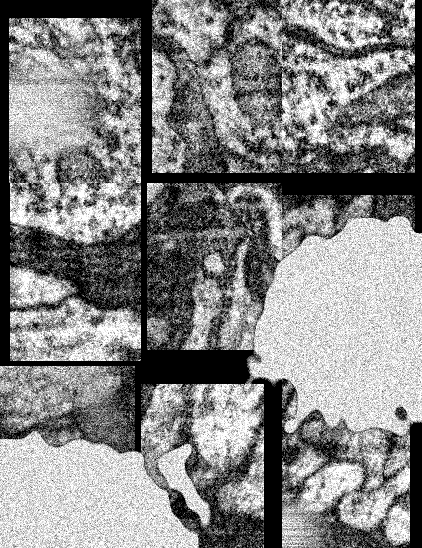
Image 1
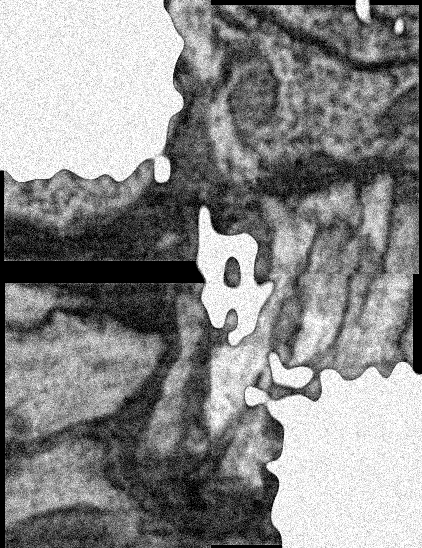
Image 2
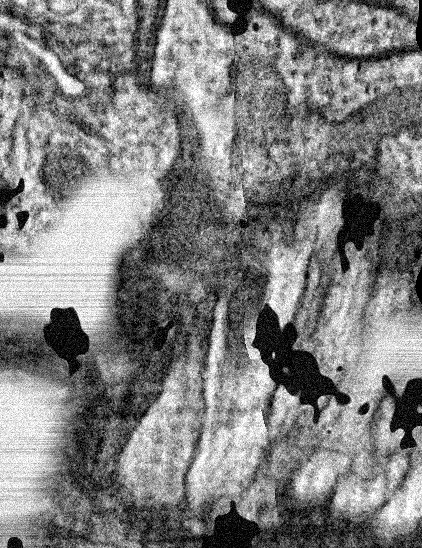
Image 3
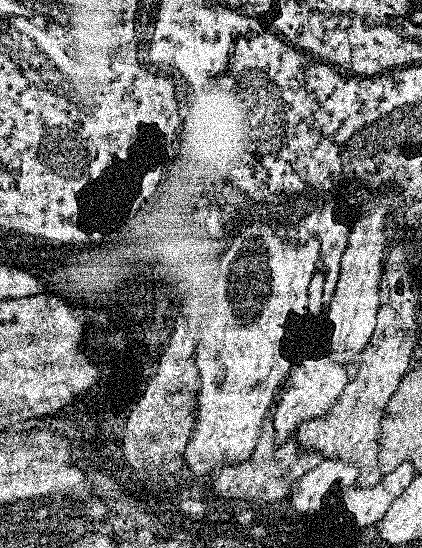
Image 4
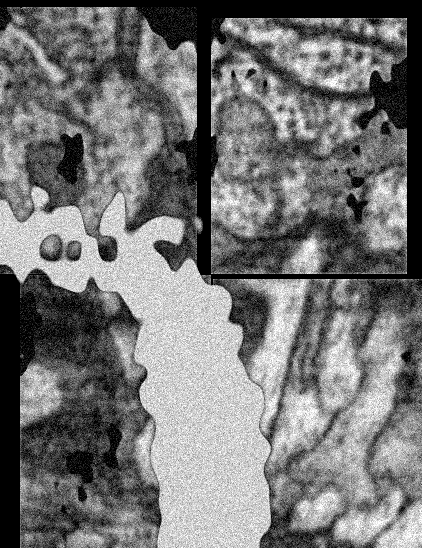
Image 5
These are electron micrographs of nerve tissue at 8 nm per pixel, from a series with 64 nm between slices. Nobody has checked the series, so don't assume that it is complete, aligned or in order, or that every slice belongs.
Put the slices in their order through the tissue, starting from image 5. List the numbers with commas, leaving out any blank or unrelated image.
5, 3, 4, 1, 2

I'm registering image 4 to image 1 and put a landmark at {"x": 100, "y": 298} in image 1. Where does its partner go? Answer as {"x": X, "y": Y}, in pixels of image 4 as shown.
{"x": 79, "y": 291}

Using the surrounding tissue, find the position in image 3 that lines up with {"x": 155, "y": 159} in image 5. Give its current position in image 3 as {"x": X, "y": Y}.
{"x": 170, "y": 172}

